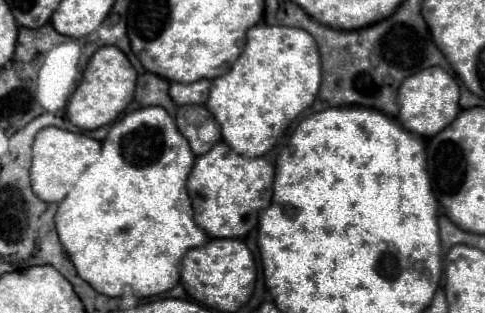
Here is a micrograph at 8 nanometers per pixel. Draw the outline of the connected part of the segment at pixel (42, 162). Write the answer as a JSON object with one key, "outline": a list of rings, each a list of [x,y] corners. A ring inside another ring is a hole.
{"outline":[[[43,128],[33,142],[33,162],[31,162],[31,188],[35,196],[43,202],[61,202],[73,188],[75,180],[87,168],[87,162],[95,152],[101,150],[101,142],[79,132],[69,132],[61,128]]]}

